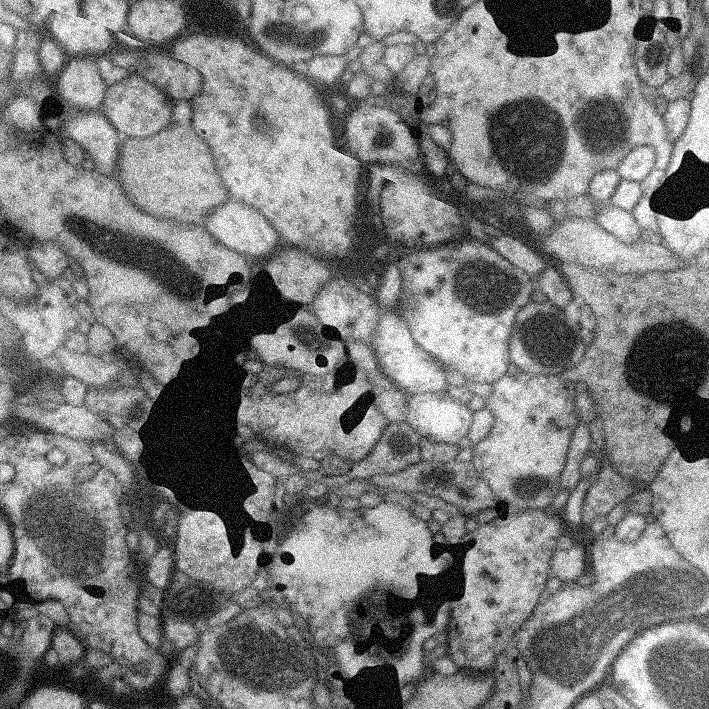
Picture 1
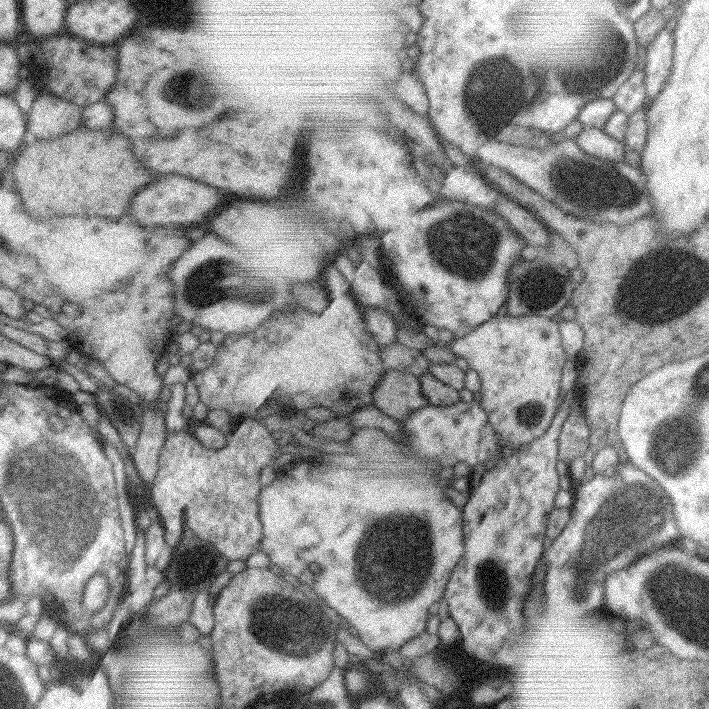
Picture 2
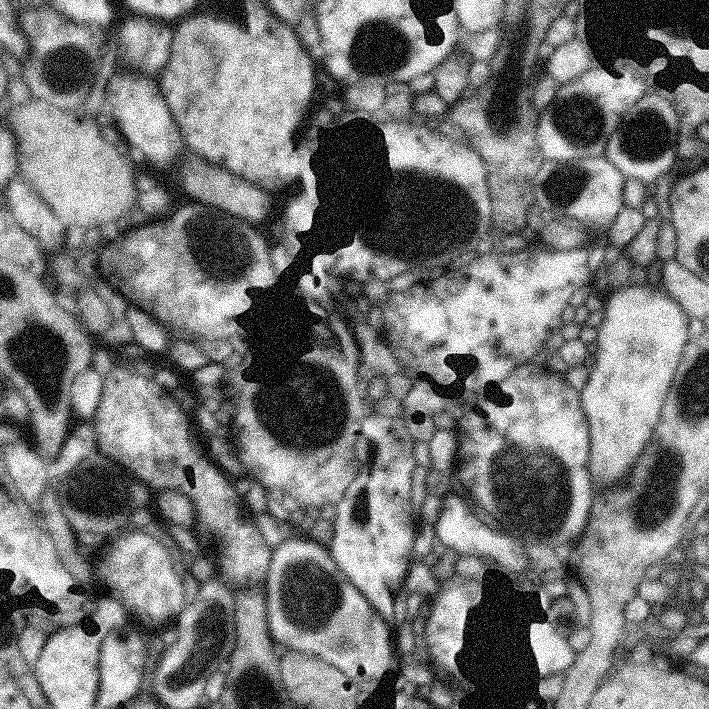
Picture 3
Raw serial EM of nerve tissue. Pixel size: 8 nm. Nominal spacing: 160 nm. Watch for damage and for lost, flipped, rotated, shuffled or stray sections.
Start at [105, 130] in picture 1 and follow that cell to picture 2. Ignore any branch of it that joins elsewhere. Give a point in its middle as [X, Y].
[6, 125]

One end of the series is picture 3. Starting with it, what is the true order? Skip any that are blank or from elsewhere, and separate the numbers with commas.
3, 2, 1

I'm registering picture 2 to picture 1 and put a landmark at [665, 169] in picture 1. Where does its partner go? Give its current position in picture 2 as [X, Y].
[657, 92]

